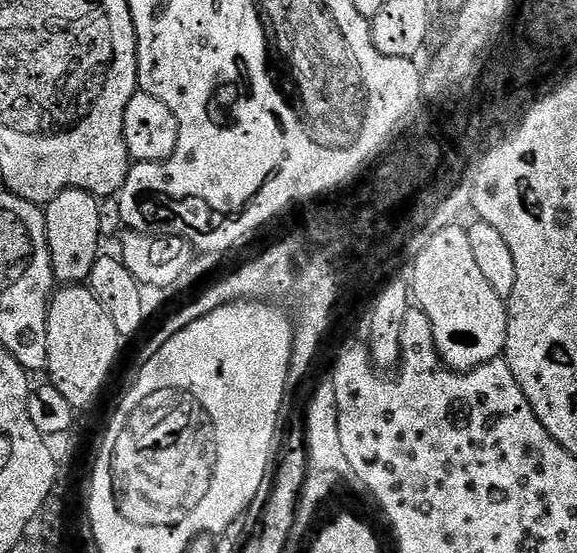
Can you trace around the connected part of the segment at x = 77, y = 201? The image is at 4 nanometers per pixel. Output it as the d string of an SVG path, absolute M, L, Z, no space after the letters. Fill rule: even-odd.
M79 189L63 190L44 206L47 247L51 255L54 282L65 287L88 282L91 267L95 267L95 259L102 252L99 209L98 198Z

